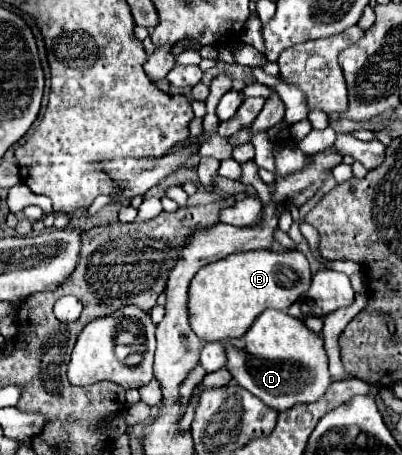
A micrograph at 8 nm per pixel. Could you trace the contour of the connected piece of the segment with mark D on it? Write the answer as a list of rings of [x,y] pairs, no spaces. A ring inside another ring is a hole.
[[[263,311],[253,327],[241,339],[229,339],[225,349],[233,379],[275,411],[287,411],[293,405],[317,401],[333,383],[323,335],[313,333],[301,319],[283,311]]]

